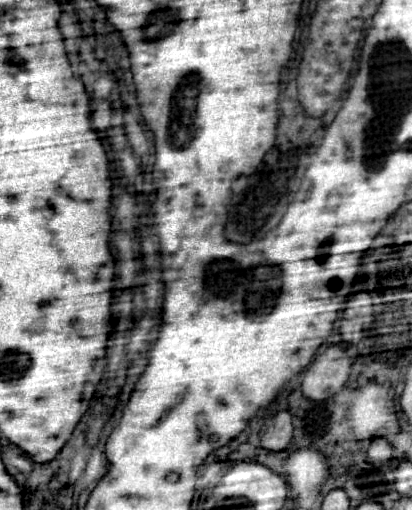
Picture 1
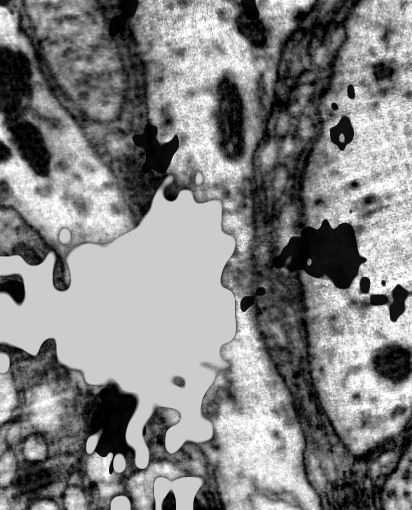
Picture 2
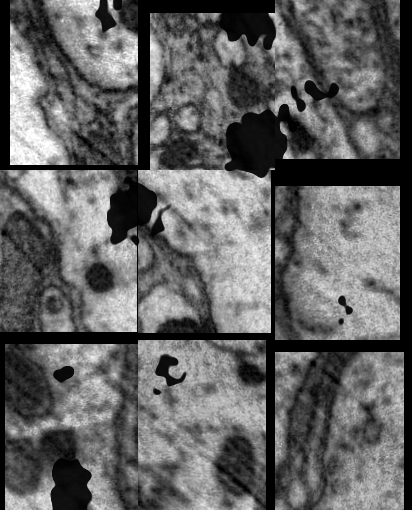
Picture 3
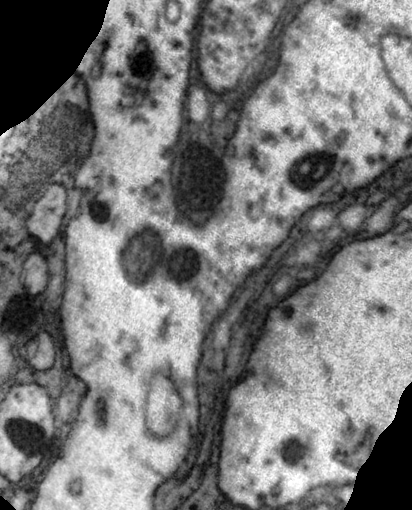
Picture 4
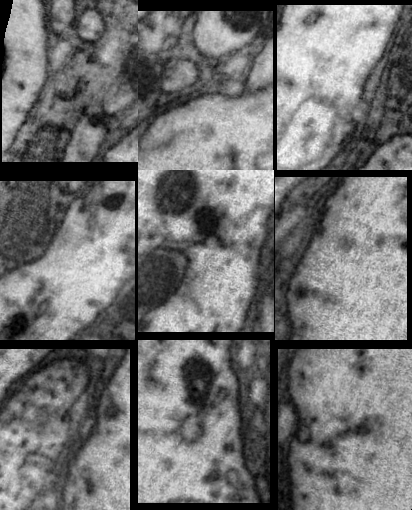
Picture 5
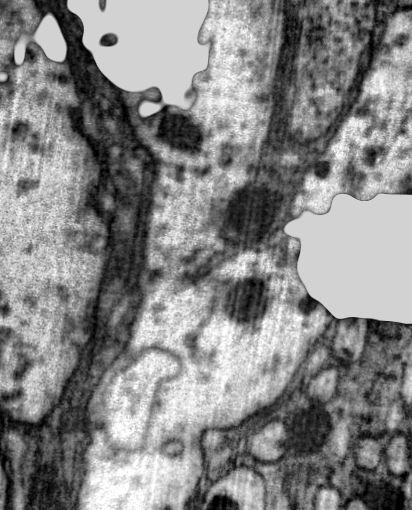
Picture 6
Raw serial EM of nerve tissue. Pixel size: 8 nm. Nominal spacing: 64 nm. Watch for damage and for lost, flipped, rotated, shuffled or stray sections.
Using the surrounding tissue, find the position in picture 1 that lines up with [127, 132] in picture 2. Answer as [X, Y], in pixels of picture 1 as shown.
[293, 130]

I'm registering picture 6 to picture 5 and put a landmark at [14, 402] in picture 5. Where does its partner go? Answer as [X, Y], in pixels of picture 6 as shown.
[347, 81]

